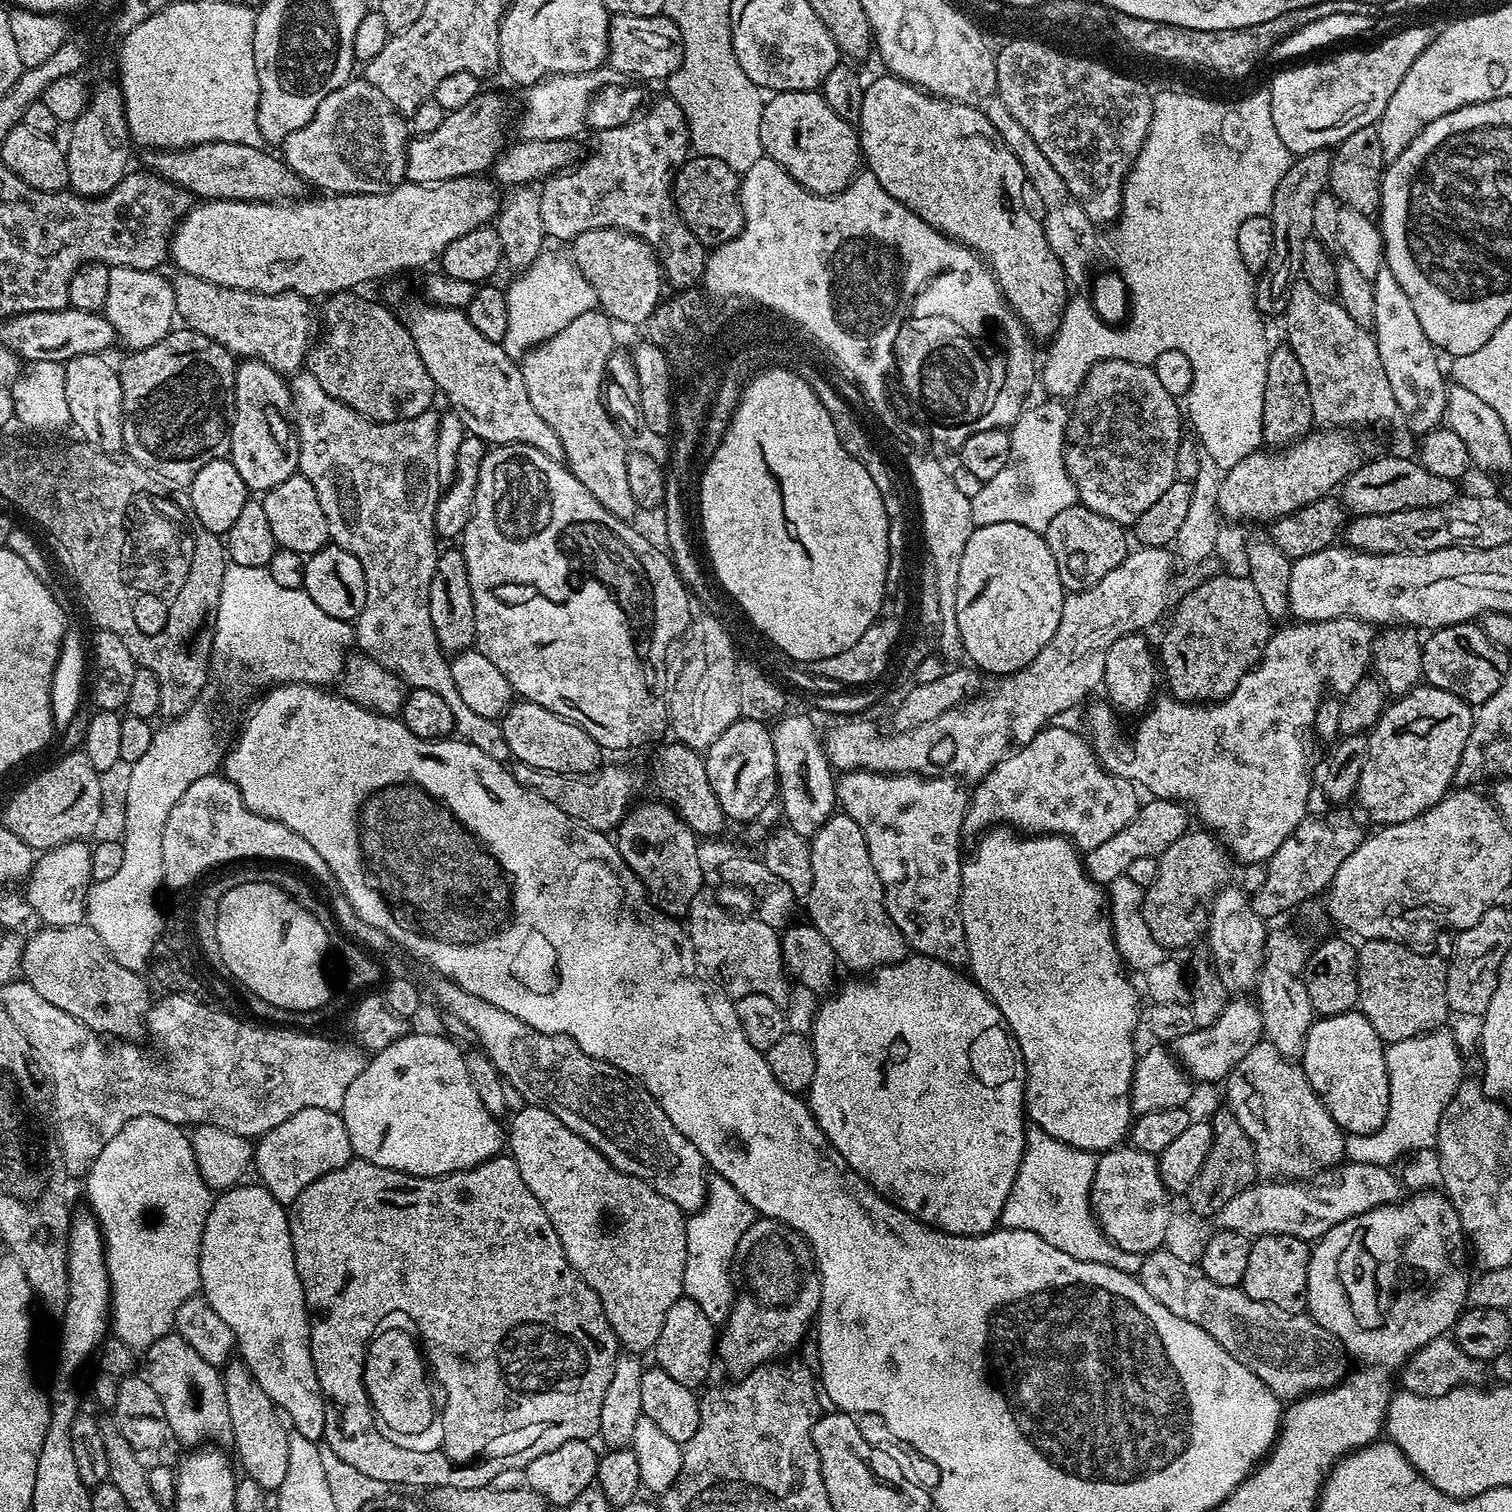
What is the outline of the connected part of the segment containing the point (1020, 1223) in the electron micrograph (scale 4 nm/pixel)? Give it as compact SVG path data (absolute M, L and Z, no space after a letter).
M1039 1130L1033 1131L1027 1137L1024 1149L1024 1160L1020 1164L1020 1170L1016 1175L1016 1181L1012 1187L1012 1197L1008 1199L1001 1216L1004 1228L1021 1228L1027 1232L1038 1234L1050 1246L1062 1250L1062 1254L1070 1254L1070 1258L1078 1258L1082 1262L1098 1262L1111 1268L1117 1268L1123 1272L1139 1273L1144 1265L1145 1257L1138 1252L1127 1252L1117 1246L1106 1235L1092 1206L1092 1183L1096 1174L1095 1151L1087 1148L1075 1148L1055 1140L1050 1134Z

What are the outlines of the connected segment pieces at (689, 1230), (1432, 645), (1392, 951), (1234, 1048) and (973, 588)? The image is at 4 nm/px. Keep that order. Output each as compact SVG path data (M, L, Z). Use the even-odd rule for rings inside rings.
M712 1174L707 1177L704 1205L686 1220L686 1270L684 1271L684 1295L690 1297L712 1323L720 1326L728 1318L728 1310L734 1299L732 1260L742 1233L752 1225L754 1210L726 1182L726 1178Z
M1476 622L1448 624L1431 633L1428 641L1422 644L1422 676L1431 687L1441 688L1468 704L1485 704L1502 686L1504 676L1510 670L1510 664L1501 647L1495 645Z
M1364 940L1358 948L1358 975L1360 977L1359 1011L1374 1026L1385 1045L1397 1044L1406 1038L1422 1036L1426 1032L1437 1031L1440 1024L1450 1016L1448 1007L1448 969L1445 961L1440 961L1436 956L1423 956L1415 952L1415 947L1399 940Z
M1232 998L1229 999L1228 1004L1224 1007L1224 1012L1216 1019L1215 1024L1210 1025L1209 1028L1197 1027L1196 1031L1190 1034L1182 1034L1174 1041L1174 1044L1175 1047L1180 1047L1178 1059L1184 1065L1184 1071L1192 1077L1193 1081L1205 1080L1206 1083L1212 1084L1215 1080L1227 1081L1234 1066L1238 1066L1238 1062L1242 1062L1242 1058L1246 1058L1246 1054L1250 1054L1250 1050L1254 1050L1254 1046L1263 1039L1265 1039L1264 1015L1260 1013L1259 1003L1255 999L1236 1000L1236 998Z
M994 522L994 526L973 527L966 542L966 550L962 550L962 566L958 566L956 599L958 630L962 630L967 659L972 659L971 663L981 673L993 672L996 678L1011 676L1022 670L1034 662L1046 642L1054 638L1058 622L1062 622L1065 595L1066 589L1058 574L1054 554L1050 554L1050 546L1041 533L1026 526L1018 526L1018 522Z

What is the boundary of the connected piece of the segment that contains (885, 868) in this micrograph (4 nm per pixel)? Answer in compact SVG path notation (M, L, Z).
M846 772L836 781L836 799L843 815L854 818L866 838L866 846L870 850L870 862L874 862L874 870L882 882L884 891L884 905L888 911L889 918L898 926L898 930L904 936L904 943L913 953L921 956L929 956L935 960L940 960L943 964L960 966L968 959L968 947L966 946L966 934L962 926L960 917L960 870L962 867L962 852L960 856L960 840L964 830L964 815L968 809L970 799L967 791L963 792L959 788L957 781L952 778L925 778L923 776L913 776L911 774L885 774L882 772Z

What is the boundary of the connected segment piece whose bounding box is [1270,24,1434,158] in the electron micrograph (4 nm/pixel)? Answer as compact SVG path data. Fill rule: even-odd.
M1416 24L1413 28L1404 28L1393 36L1385 38L1381 44L1373 48L1356 48L1353 52L1340 52L1333 60L1324 60L1321 64L1304 64L1301 68L1288 68L1280 72L1272 80L1270 95L1272 98L1272 113L1274 114L1274 130L1286 142L1286 150L1290 150L1293 157L1310 155L1312 152L1331 149L1341 144L1354 130L1373 127L1386 110L1386 102L1398 90L1398 82L1406 78L1406 70L1418 62L1422 50L1430 46L1433 29L1423 28Z

